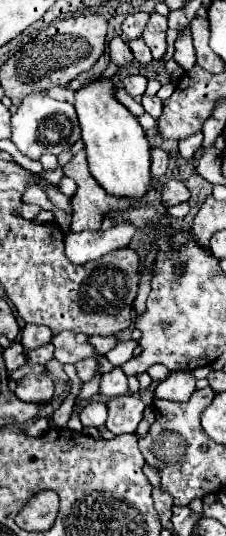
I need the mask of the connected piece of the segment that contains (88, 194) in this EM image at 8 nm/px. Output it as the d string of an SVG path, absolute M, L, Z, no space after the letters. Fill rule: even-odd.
M79 151L63 171L77 183L77 193L71 197L75 209L71 231L97 231L103 221L101 211L109 211L109 207L129 207L127 199L113 199L113 195L107 195L105 189L99 187L87 169L83 151Z

